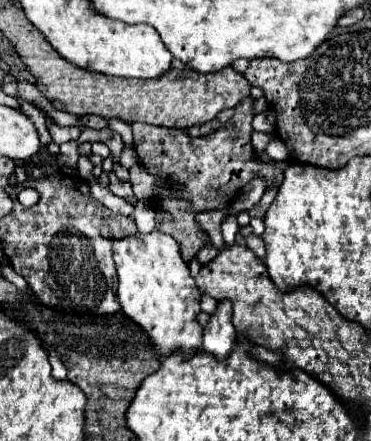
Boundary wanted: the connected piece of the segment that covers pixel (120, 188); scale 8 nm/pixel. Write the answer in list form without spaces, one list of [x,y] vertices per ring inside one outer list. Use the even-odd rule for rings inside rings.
[[[110,179],[110,191],[118,197],[124,197],[124,199],[130,199],[132,203],[136,203],[136,197],[132,193],[132,185],[130,181],[120,181],[120,179]]]

